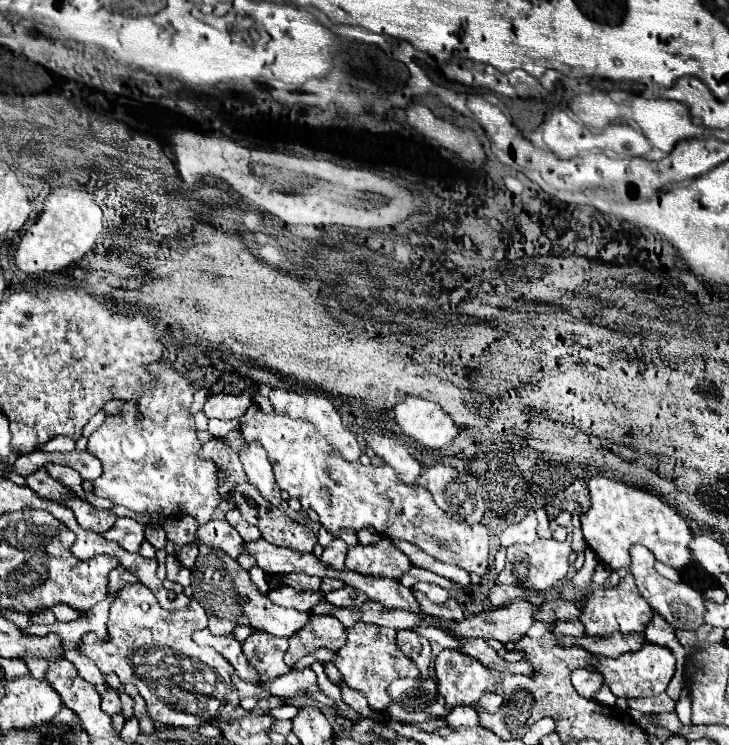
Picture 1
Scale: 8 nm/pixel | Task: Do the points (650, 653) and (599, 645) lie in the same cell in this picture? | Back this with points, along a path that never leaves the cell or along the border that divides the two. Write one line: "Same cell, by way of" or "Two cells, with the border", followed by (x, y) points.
Two cells, with the border (598, 658), (619, 658), (622, 654), (638, 651), (643, 646), (643, 643), (645, 641)

